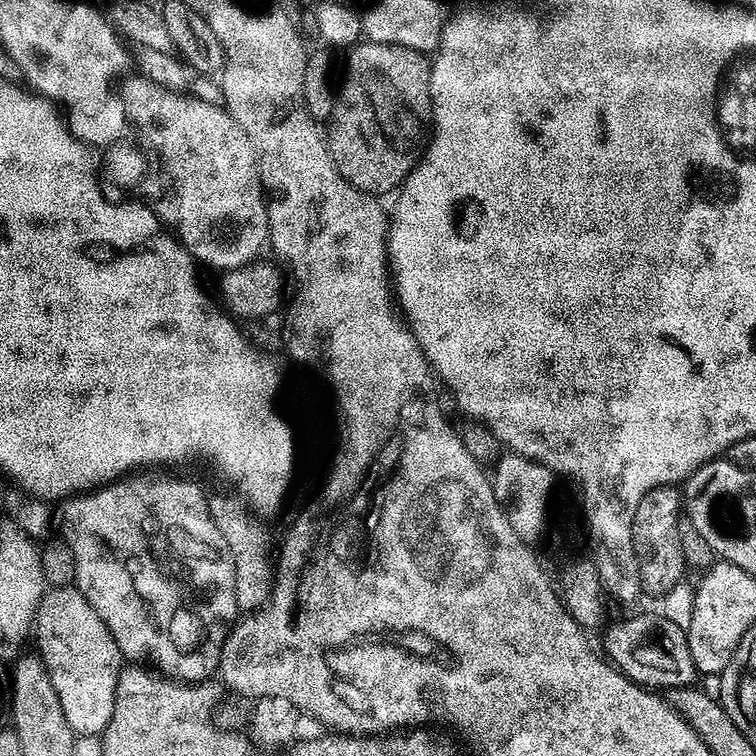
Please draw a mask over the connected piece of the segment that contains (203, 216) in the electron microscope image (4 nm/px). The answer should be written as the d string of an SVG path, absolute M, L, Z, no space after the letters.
M143 74L135 75L124 84L123 115L129 125L136 127L136 136L148 136L160 148L160 156L164 156L164 164L172 172L172 192L164 196L164 204L154 204L156 215L201 265L231 270L253 263L268 244L268 205L250 138L219 103L211 104L183 91L168 89Z

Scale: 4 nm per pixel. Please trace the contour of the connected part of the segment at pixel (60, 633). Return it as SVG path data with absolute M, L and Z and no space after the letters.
M69 586L45 591L36 611L34 640L35 636L35 651L48 671L58 702L62 702L62 714L66 714L70 730L81 738L99 737L110 722L110 714L114 714L114 690L122 667L114 634L84 595Z

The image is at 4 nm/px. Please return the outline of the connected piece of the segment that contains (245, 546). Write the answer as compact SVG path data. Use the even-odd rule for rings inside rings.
M216 496L208 503L211 520L226 541L234 562L234 590L237 611L250 614L259 611L271 596L274 583L274 562L266 548L268 536L264 530L263 521L254 512L248 510L245 501L238 496L232 496L232 508L224 508L224 504L216 504Z

